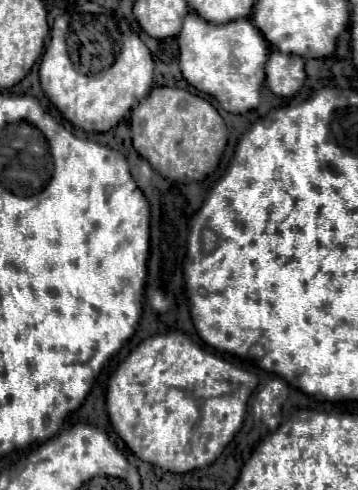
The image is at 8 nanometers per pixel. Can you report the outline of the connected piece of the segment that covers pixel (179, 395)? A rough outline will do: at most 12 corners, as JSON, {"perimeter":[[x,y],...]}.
{"perimeter":[[184,332],[150,336],[108,384],[140,460],[212,464],[258,378]]}

